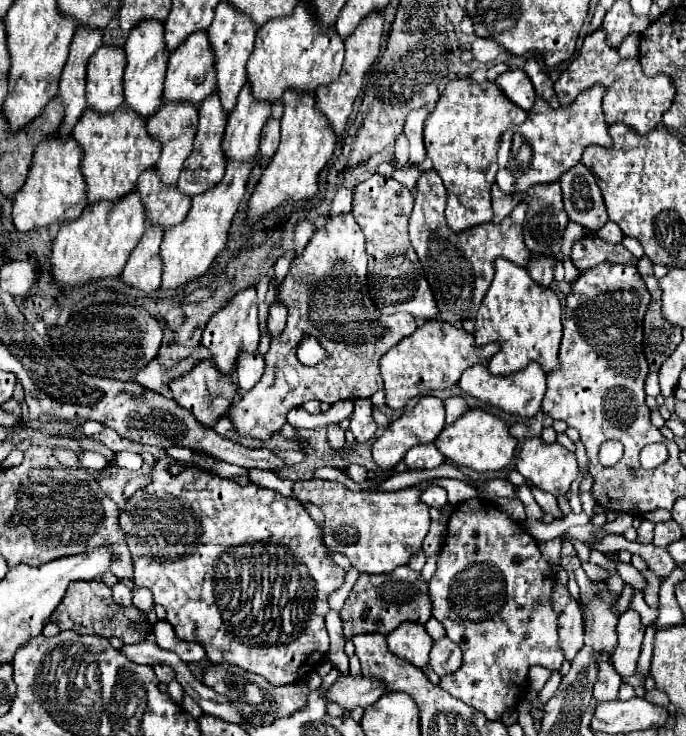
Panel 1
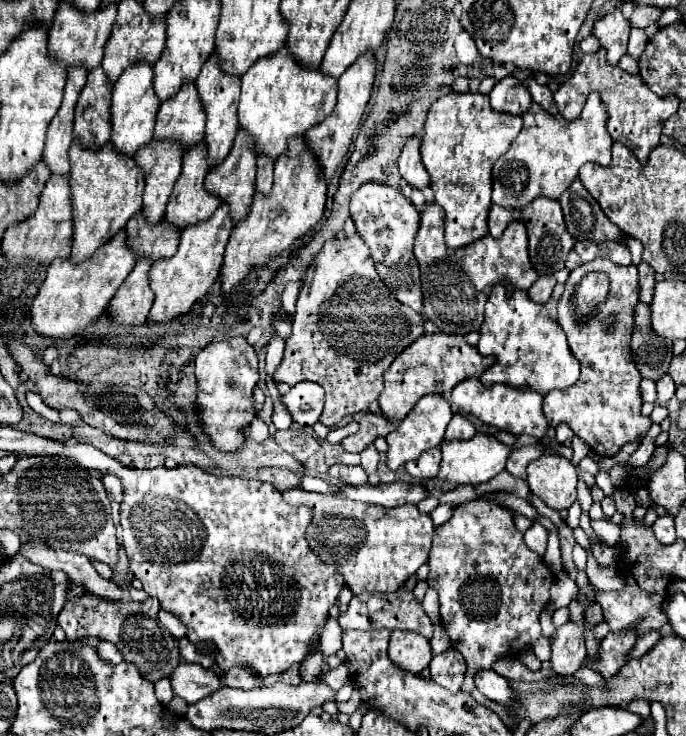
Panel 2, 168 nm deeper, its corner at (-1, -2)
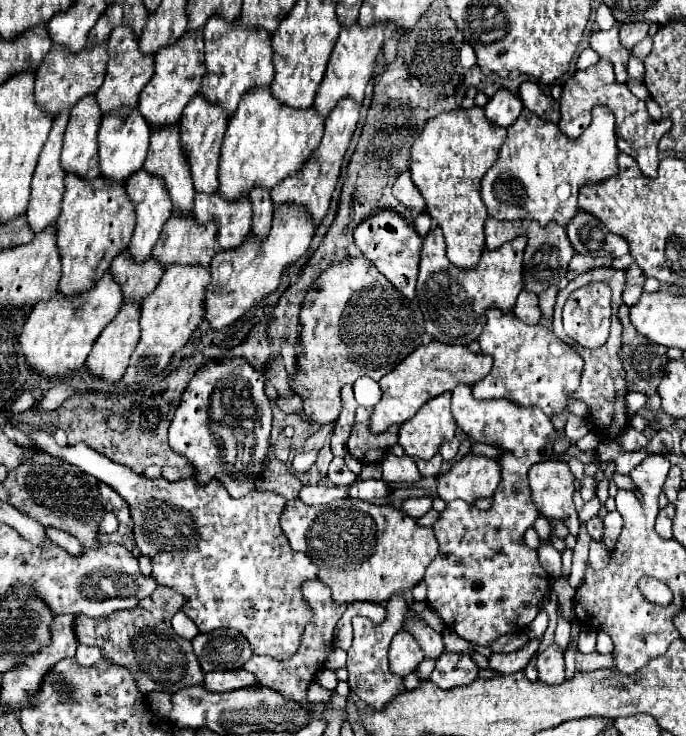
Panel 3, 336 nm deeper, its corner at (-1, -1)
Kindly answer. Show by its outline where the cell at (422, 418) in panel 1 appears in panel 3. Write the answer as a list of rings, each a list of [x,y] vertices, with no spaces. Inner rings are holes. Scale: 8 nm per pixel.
[[[439,395],[425,403],[409,423],[401,425],[399,445],[413,459],[431,459],[439,447],[455,437],[455,419],[451,415],[451,395]]]

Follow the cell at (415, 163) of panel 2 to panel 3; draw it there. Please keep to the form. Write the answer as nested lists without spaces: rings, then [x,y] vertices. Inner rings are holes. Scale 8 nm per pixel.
[[[409,171],[401,173],[399,179],[393,185],[393,195],[395,199],[399,199],[401,205],[405,205],[407,209],[415,211],[415,213],[425,213],[425,199],[421,199],[421,193],[417,191],[415,183],[411,181]]]

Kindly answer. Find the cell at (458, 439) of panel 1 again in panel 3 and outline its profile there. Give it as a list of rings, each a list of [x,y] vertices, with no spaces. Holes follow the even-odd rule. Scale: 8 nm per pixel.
[[[465,455],[459,463],[451,467],[449,473],[441,475],[437,495],[445,503],[453,499],[463,499],[465,503],[473,505],[477,499],[491,497],[499,485],[501,467],[495,459]]]

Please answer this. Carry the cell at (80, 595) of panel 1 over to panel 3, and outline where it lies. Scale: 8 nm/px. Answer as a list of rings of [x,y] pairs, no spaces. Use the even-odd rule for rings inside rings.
[[[157,587],[157,591],[149,599],[143,599],[135,609],[115,611],[113,615],[101,619],[79,615],[75,621],[77,639],[83,645],[99,647],[105,661],[127,667],[143,695],[153,691],[173,693],[189,685],[203,685],[205,673],[193,655],[191,641],[177,637],[177,633],[171,629],[171,619],[183,609],[183,605],[183,595],[169,587]]]

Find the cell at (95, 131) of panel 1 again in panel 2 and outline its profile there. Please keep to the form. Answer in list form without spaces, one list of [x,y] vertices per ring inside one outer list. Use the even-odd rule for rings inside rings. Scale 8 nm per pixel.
[[[73,140],[69,150],[71,160],[71,196],[73,196],[73,260],[81,262],[89,258],[111,236],[125,228],[127,220],[143,206],[145,176],[133,156],[117,156],[113,144],[105,148],[85,148],[79,140]]]

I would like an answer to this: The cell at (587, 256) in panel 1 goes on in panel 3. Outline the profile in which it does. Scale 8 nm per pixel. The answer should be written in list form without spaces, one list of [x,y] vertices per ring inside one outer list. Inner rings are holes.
[[[575,255],[569,263],[569,269],[567,269],[567,279],[573,281],[579,273],[587,273],[587,271],[593,271],[597,267],[603,267],[607,265],[603,259],[597,259],[597,257],[589,257],[589,255]]]

